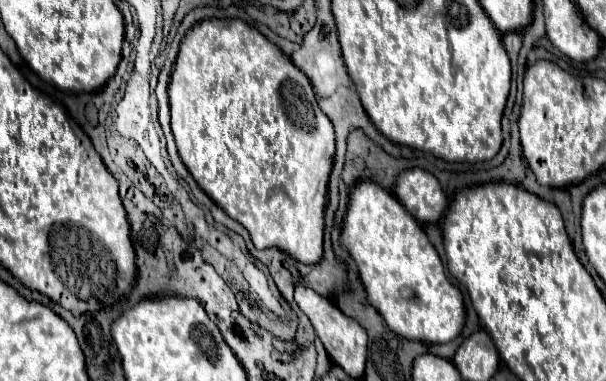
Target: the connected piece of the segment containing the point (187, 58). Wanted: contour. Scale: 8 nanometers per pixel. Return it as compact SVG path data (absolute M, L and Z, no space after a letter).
M204 19L196 23L182 39L180 53L174 65L174 73L168 85L170 95L170 111L172 111L172 133L176 139L176 147L180 153L182 163L188 167L200 189L212 197L216 205L220 205L234 221L246 227L250 233L252 243L258 249L276 247L284 253L290 253L296 261L302 261L306 265L314 265L322 259L322 235L324 235L324 209L326 209L326 197L328 197L328 177L334 163L334 129L330 119L322 113L318 107L314 89L306 75L272 43L268 41L258 29L246 25L242 19Z

